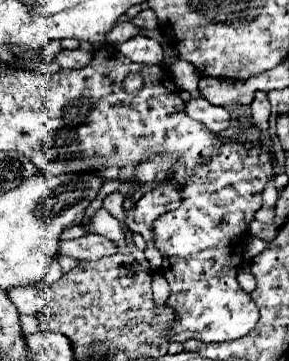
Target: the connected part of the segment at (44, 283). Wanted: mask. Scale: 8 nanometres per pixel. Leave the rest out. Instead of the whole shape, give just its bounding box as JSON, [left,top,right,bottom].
[30,259,62,287]

